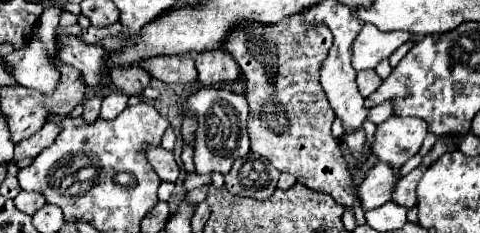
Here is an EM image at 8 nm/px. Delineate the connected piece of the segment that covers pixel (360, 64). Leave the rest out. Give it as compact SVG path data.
M364 25L352 43L352 67L356 71L374 69L380 59L386 59L402 43L410 41L414 35L406 31L380 31L372 25Z

